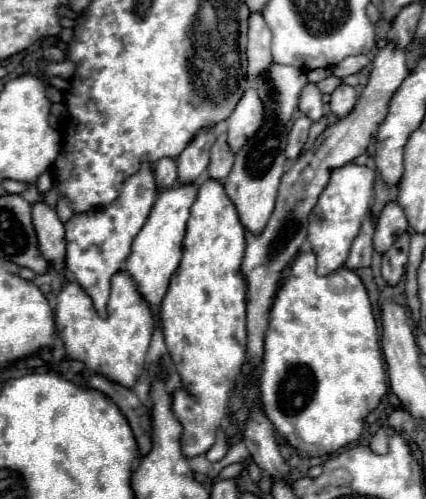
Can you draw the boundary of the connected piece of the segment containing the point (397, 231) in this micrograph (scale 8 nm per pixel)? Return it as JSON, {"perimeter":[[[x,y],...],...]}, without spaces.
{"perimeter":[[[388,203],[376,223],[376,233],[374,233],[374,251],[376,253],[386,253],[394,239],[408,231],[408,223],[404,217],[404,211],[398,203]]]}

